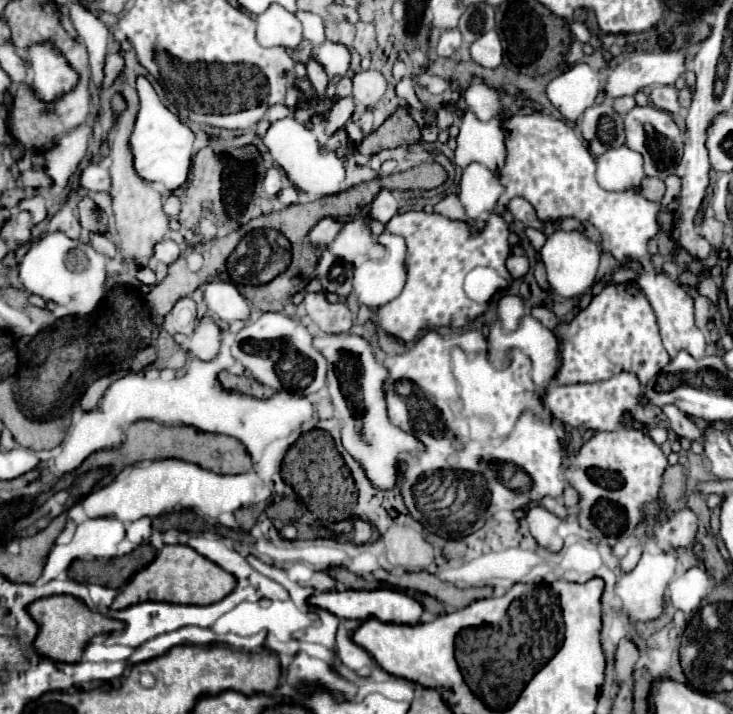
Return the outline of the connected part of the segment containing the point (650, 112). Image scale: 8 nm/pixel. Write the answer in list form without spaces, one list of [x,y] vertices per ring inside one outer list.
[[[634,106],[624,116],[624,128],[626,128],[626,146],[644,156],[646,176],[656,176],[664,180],[676,172],[676,166],[680,164],[680,158],[682,158],[684,140],[668,112],[652,108],[652,106]]]

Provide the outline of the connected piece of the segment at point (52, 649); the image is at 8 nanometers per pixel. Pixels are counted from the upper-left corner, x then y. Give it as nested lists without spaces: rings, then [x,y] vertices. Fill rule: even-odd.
[[[74,596],[40,598],[40,600],[32,602],[28,610],[30,610],[32,618],[40,626],[38,638],[34,642],[38,654],[48,656],[52,660],[60,660],[60,662],[80,662],[82,652],[88,646],[88,642],[92,640],[92,636],[124,630],[124,622],[108,618],[108,616],[104,616],[100,612],[92,612],[82,600],[78,600]]]

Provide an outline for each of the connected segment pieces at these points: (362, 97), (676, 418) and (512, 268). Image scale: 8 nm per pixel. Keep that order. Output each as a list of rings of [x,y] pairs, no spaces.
[[[374,68],[362,70],[354,76],[352,96],[356,104],[364,104],[370,108],[384,96],[384,92],[386,92],[386,80],[378,70]]]
[[[668,404],[668,406],[662,408],[662,412],[664,412],[664,416],[668,418],[670,428],[672,428],[680,438],[702,440],[702,432],[700,432],[700,428],[698,428],[698,426],[684,414],[684,412],[680,412],[676,406]]]
[[[510,256],[508,258],[508,262],[506,262],[506,268],[508,268],[508,272],[512,274],[512,278],[522,278],[522,276],[526,276],[526,272],[528,272],[528,258],[526,256]]]

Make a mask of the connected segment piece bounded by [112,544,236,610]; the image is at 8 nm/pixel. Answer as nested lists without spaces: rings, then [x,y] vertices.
[[[166,544],[156,560],[148,564],[144,570],[140,570],[126,586],[124,590],[116,596],[112,608],[122,610],[128,608],[136,602],[172,602],[172,604],[214,604],[220,602],[224,596],[228,596],[236,586],[236,578],[192,550],[190,546],[170,546]]]

